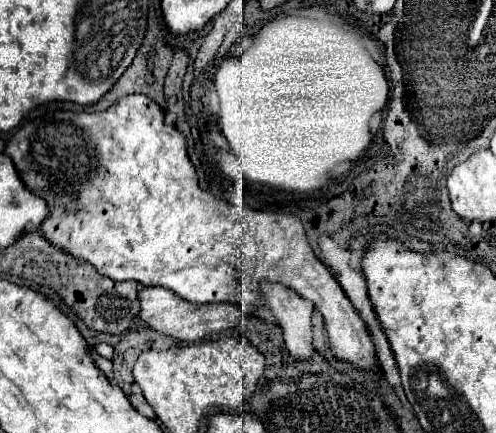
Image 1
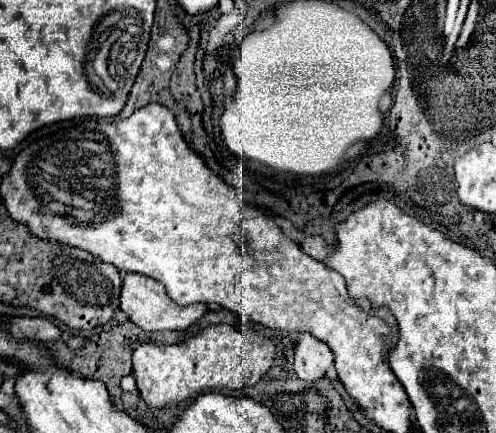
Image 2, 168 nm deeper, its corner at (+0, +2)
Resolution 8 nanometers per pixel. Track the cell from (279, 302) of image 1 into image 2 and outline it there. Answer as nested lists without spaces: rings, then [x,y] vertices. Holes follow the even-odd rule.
[[[300,334],[300,342],[296,344],[296,354],[294,354],[294,370],[298,378],[306,382],[320,382],[328,368],[334,364],[332,350],[316,340],[310,334]]]

